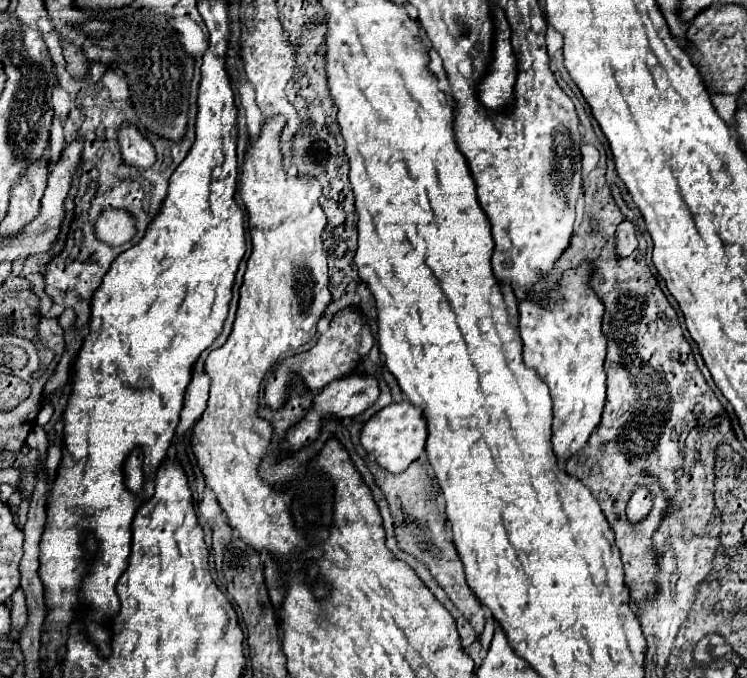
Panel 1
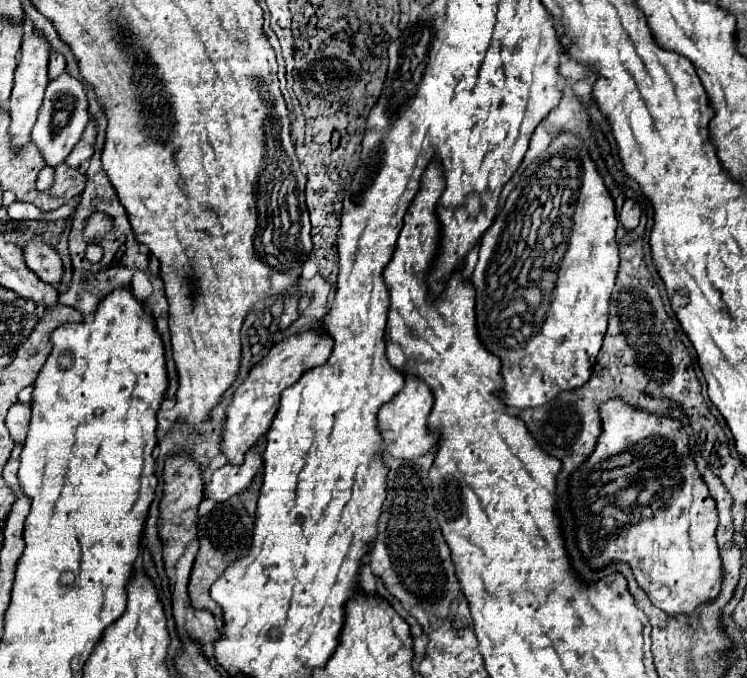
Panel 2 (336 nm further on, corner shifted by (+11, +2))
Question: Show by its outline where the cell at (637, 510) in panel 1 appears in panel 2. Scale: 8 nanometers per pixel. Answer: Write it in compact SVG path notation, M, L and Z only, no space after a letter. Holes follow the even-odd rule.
M611 399L609 403L605 403L605 407L601 407L601 419L605 423L605 431L601 433L601 439L599 439L599 443L597 443L597 447L593 451L593 457L589 457L589 461L585 463L585 467L581 471L577 471L577 475L571 479L571 487L569 487L571 505L577 511L577 527L579 527L577 541L579 541L579 547L583 551L583 555L589 559L589 565L593 569L599 569L599 567L607 565L609 561L627 561L633 567L637 583L645 589L645 593L649 593L651 603L655 607L663 609L665 613L669 613L669 615L693 613L693 609L699 603L717 597L717 593L721 589L721 557L719 557L719 549L717 549L717 541L715 541L715 527L717 527L715 501L711 499L711 495L707 491L707 485L703 483L703 479L701 479L701 475L699 475L699 471L695 467L695 461L689 455L687 433L681 429L679 421L673 421L669 417L659 417L659 415L643 413L639 409L623 405L619 399ZM663 431L667 431L667 435ZM665 501L669 501L669 503L665 503ZM649 503L655 503L655 505L663 505L665 503L665 505L663 507L643 507L643 505L649 505Z

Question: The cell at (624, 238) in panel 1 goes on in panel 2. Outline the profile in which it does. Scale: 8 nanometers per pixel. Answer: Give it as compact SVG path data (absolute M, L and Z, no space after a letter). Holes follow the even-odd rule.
M627 199L627 201L623 203L621 213L619 213L619 223L629 231L629 229L635 229L635 227L639 225L639 217L641 217L639 205L637 205L635 201Z

